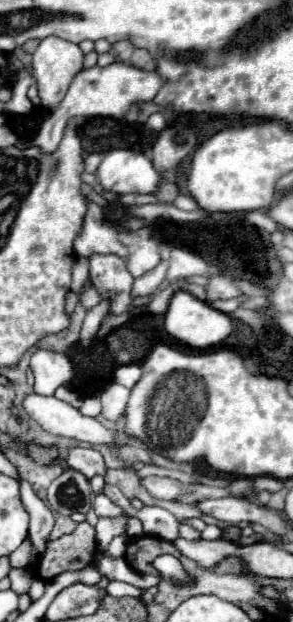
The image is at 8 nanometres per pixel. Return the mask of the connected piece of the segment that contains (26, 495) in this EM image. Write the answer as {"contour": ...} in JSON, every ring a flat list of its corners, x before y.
{"contour":[[21,481,21,501,31,517,29,521,29,537,33,541,33,559,31,563,35,563,35,559,45,551,47,545,47,535,53,529,53,513,47,509,47,505,35,495,33,487,27,481]]}

